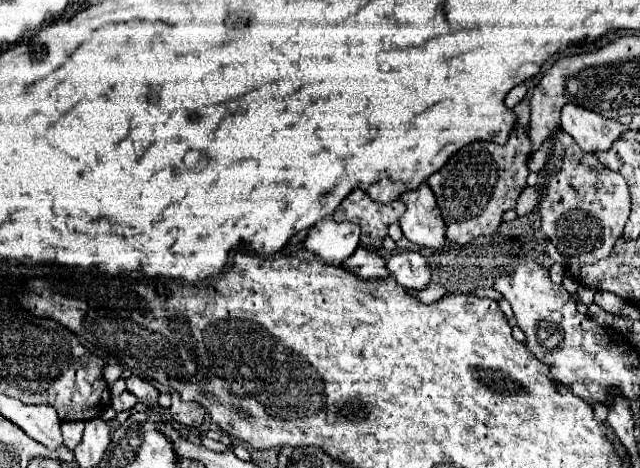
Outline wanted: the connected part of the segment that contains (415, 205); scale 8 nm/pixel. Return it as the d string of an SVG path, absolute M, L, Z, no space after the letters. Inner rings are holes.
M423 183L421 187L403 193L399 199L407 207L405 215L399 219L403 235L419 247L443 247L445 227L433 191Z

